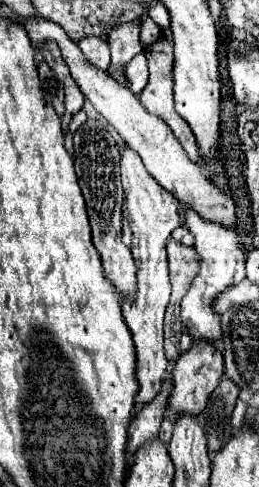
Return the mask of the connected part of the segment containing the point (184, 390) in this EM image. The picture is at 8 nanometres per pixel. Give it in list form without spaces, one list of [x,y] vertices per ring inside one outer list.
[[[206,341],[192,343],[192,347],[184,355],[180,355],[180,359],[174,365],[174,371],[172,371],[174,395],[170,395],[170,409],[174,409],[176,415],[180,413],[198,415],[206,407],[208,397],[218,385],[218,379],[222,375],[224,375],[224,357],[222,357],[220,347],[216,347],[214,343],[206,343]]]

